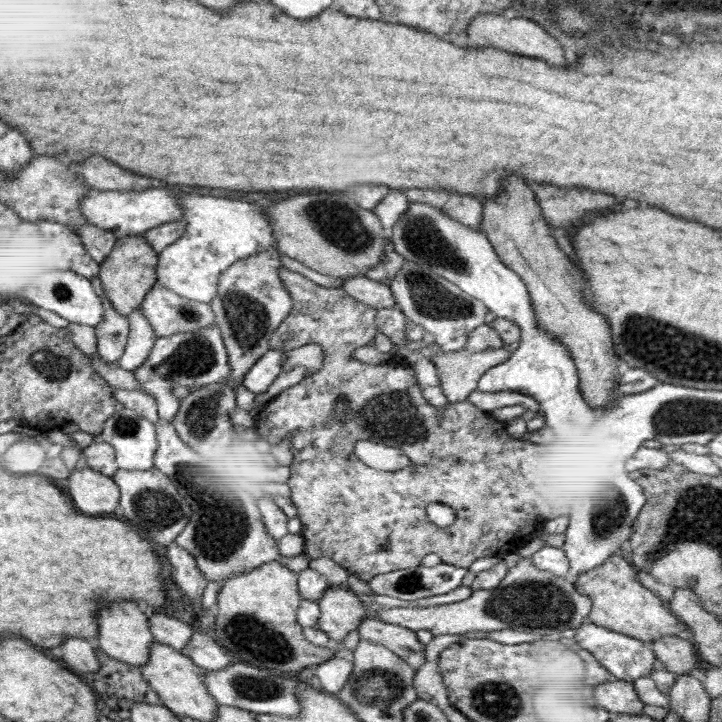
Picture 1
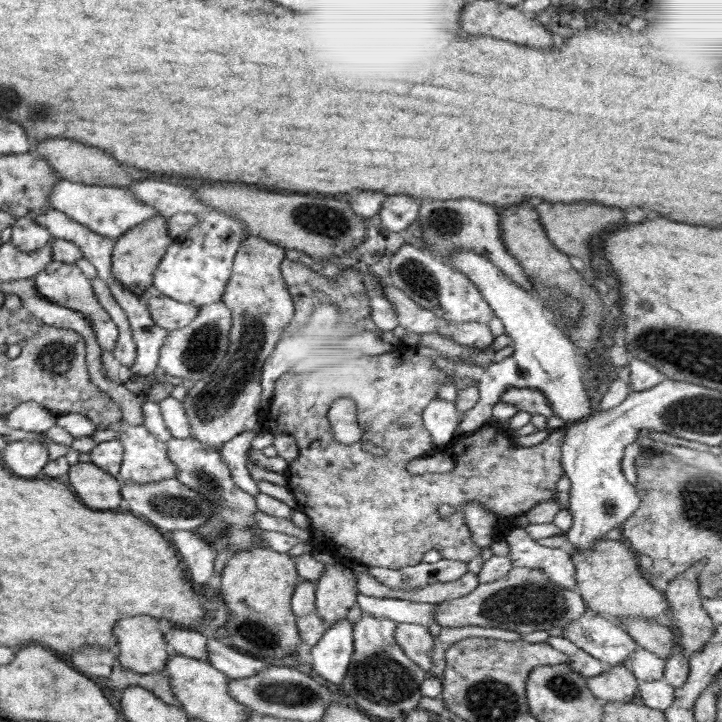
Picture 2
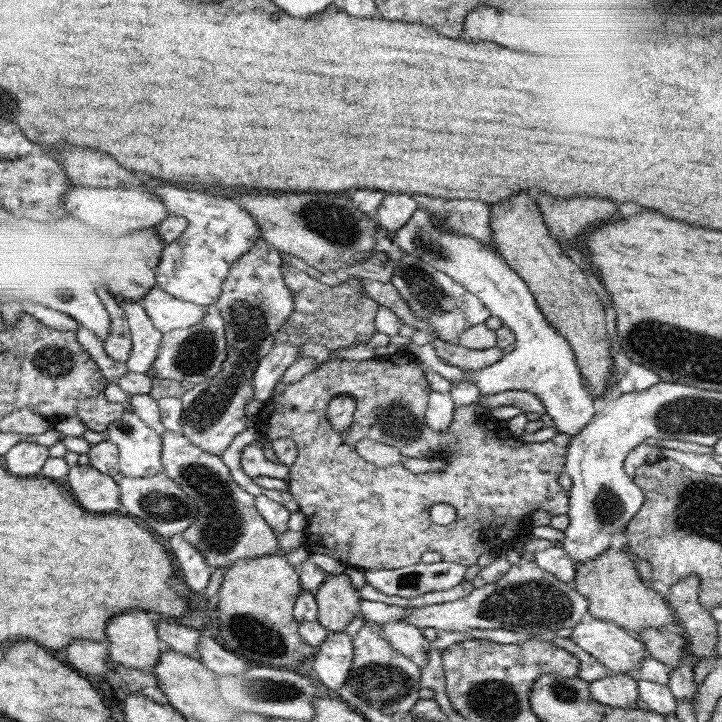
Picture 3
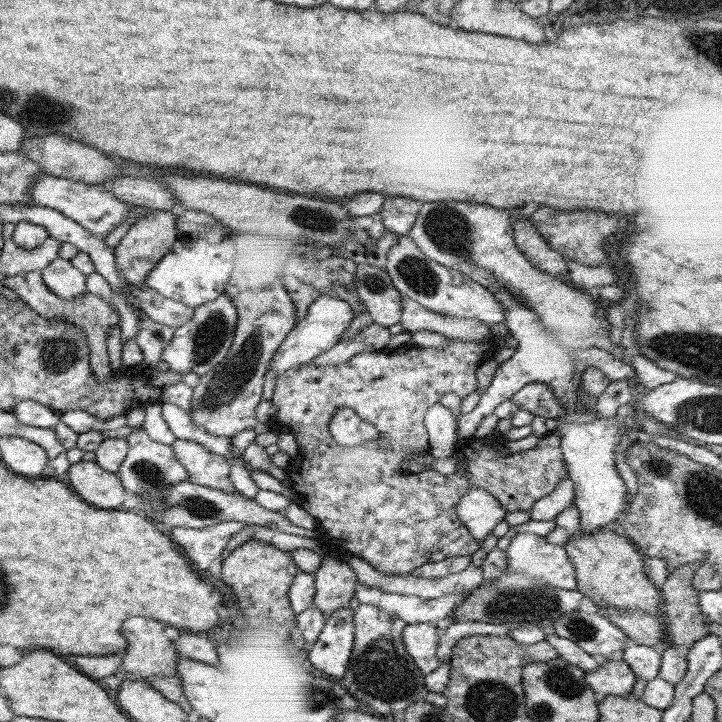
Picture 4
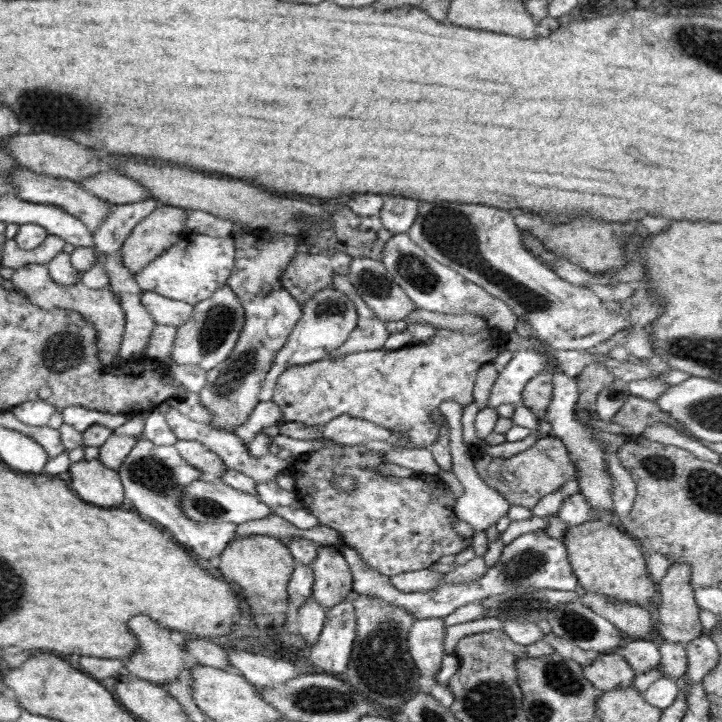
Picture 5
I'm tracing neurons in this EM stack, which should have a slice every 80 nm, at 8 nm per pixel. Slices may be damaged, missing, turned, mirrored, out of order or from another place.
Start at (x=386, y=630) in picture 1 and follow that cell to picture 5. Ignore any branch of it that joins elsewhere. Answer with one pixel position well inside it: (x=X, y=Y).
(x=427, y=638)

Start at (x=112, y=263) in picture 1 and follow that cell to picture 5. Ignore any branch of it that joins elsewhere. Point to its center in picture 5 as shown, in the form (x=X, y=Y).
(x=165, y=227)

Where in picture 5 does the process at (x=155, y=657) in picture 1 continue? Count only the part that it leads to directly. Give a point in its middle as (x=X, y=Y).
(x=227, y=698)

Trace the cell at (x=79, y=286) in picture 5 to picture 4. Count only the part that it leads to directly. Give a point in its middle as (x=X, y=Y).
(x=90, y=313)

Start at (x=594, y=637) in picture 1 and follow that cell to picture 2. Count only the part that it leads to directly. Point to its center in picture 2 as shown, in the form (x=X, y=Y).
(x=601, y=638)

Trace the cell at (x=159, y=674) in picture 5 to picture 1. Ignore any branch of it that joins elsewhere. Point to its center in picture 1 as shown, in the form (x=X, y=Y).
(x=125, y=633)

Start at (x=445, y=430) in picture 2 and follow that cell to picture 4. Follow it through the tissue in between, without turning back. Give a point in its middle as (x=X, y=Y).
(x=440, y=423)

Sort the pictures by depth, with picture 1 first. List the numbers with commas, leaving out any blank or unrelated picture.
1, 3, 2, 4, 5

